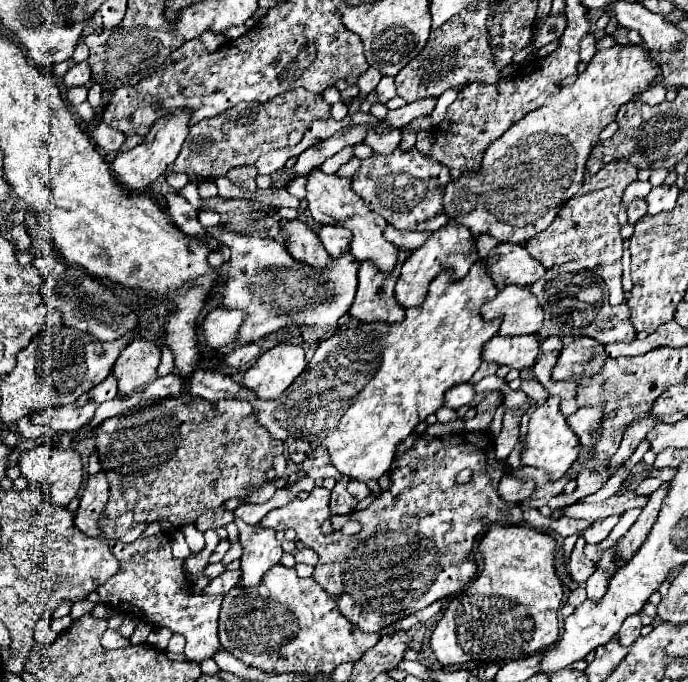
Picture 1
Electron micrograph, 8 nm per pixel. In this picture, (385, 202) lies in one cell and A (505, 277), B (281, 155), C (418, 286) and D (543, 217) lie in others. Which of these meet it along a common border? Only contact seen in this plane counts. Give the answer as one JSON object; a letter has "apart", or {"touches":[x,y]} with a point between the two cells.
{"A":"apart","B":"apart","C":{"touches":[442,226]},"D":{"touches":[441,201]}}

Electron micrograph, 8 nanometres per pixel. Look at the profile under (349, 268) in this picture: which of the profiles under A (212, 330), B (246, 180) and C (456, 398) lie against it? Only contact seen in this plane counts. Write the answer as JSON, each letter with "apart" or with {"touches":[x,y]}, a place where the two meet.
{"A":{"touches":[242,320]},"B":"apart","C":"apart"}

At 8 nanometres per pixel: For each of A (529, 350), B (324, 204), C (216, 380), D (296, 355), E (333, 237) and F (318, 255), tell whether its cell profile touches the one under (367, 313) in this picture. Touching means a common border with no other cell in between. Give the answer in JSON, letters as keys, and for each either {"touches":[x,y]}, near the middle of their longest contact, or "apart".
{"A":"apart","B":{"touches":[378,269]},"C":{"touches":[379,321]},"D":"apart","E":"apart","F":"apart"}

